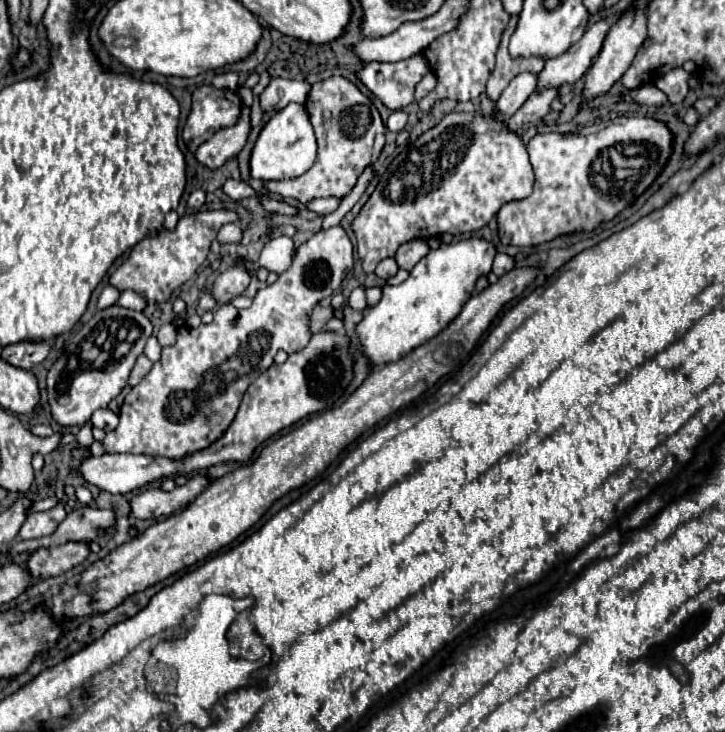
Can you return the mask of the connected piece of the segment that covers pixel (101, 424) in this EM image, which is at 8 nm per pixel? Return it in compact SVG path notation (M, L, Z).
M108 408L96 410L96 412L92 414L92 424L94 424L96 428L102 428L102 430L110 432L110 430L114 430L114 428L118 426L118 416L116 416L112 410L108 410Z

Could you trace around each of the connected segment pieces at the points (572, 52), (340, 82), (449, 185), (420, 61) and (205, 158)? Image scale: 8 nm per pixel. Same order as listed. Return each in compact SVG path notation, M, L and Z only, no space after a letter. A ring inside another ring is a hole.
M610 16L606 20L600 20L592 24L586 34L562 56L546 60L544 68L536 76L536 92L544 88L560 88L564 84L574 84L580 80L586 70L592 64L592 58L598 56L602 42L610 30L610 26L618 20L620 16Z
M332 76L328 80L312 84L306 108L318 138L318 158L314 166L300 178L266 182L266 186L272 194L278 194L282 198L296 198L300 202L312 202L314 198L326 196L344 198L354 188L360 172L378 160L384 148L386 128L376 106L372 118L372 100L344 76Z
M452 112L392 160L388 170L382 174L380 184L370 194L368 202L362 206L360 214L352 220L352 232L358 242L358 256L362 260L362 268L366 274L374 272L380 260L394 256L400 244L410 242L414 238L428 240L444 232L456 236L458 232L462 234L480 230L496 216L502 204L530 196L532 186L534 172L528 160L526 146L518 134L508 132L504 128L504 122L486 118L478 112ZM412 176L416 176L418 182L412 182Z
M416 54L396 64L370 62L358 72L358 78L390 110L402 110L414 102L414 88L428 72L424 54Z
M244 106L238 124L216 132L210 140L200 144L200 148L196 150L196 160L210 170L220 168L244 148L248 132L250 132L250 108Z

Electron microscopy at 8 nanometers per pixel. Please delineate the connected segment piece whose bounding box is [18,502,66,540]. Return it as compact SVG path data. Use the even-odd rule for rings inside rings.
M58 502L54 508L46 510L46 512L34 512L28 514L24 520L24 526L20 528L18 536L22 540L32 540L32 538L40 538L40 536L48 536L56 530L56 526L64 520L66 510L64 504Z

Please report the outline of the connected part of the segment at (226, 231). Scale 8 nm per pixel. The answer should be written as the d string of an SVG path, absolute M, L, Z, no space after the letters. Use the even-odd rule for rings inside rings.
M226 224L220 228L216 240L220 244L232 244L232 242L240 242L242 240L242 230L238 224Z

